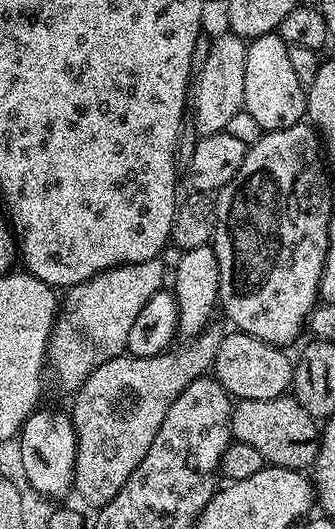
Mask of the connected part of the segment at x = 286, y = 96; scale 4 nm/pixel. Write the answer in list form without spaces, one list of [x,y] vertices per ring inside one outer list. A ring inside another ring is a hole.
[[[276,32],[251,39],[247,48],[244,109],[254,116],[264,132],[290,128],[307,111],[306,86],[300,83],[300,74],[292,63],[293,51]]]

